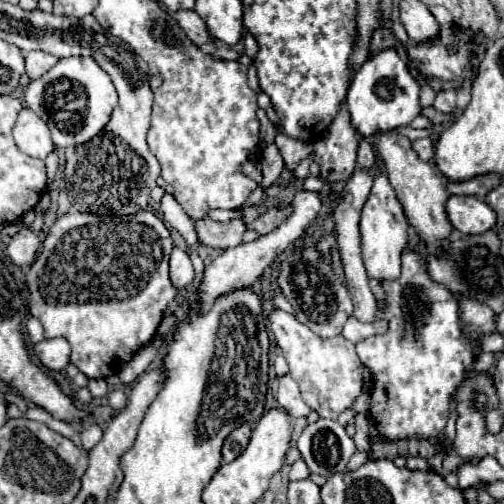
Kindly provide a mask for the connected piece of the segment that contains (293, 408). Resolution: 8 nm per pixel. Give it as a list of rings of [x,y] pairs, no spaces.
[[[282,376],[280,378],[280,386],[278,386],[278,394],[276,400],[280,404],[280,408],[288,410],[292,418],[300,418],[300,416],[308,416],[310,408],[308,404],[302,400],[300,396],[300,388],[298,384],[292,380],[292,376]]]

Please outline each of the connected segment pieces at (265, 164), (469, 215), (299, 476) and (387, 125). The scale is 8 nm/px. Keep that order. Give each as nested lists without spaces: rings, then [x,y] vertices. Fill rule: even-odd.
[[[268,144],[264,148],[262,158],[260,158],[260,166],[262,166],[262,190],[266,192],[278,180],[280,172],[284,170],[284,160],[274,144]]]
[[[450,196],[446,212],[452,226],[464,234],[482,234],[496,224],[496,212],[474,196]]]
[[[300,458],[292,464],[292,470],[290,470],[290,480],[304,480],[310,476],[310,470],[306,466],[306,462]]]
[[[384,48],[376,54],[370,54],[360,66],[348,88],[348,110],[352,124],[366,138],[378,134],[380,130],[396,130],[398,126],[406,126],[422,112],[420,84],[414,80],[396,48]]]

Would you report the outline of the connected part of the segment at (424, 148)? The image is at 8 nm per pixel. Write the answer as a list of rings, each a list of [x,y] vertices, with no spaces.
[[[430,138],[414,140],[414,142],[412,142],[412,148],[416,150],[416,154],[418,154],[422,160],[432,160],[432,156],[434,156],[434,144],[432,144]]]

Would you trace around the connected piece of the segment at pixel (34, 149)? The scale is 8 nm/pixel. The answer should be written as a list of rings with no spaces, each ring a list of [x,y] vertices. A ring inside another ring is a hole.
[[[22,108],[18,114],[14,126],[14,140],[16,146],[32,158],[44,160],[54,150],[54,142],[50,138],[50,130],[46,122],[28,108]]]

